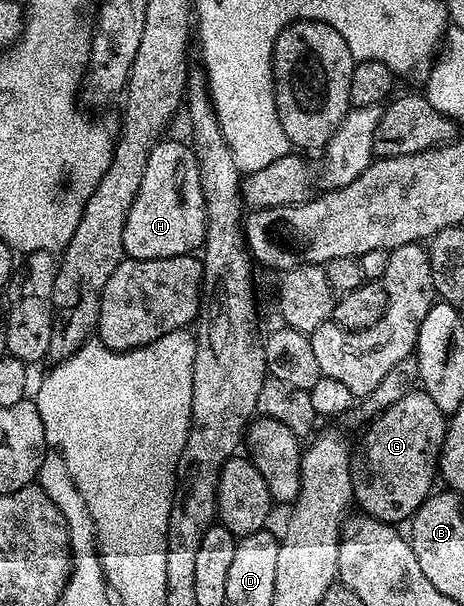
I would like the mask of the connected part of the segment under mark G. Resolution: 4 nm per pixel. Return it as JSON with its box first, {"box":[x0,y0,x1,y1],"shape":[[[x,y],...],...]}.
{"box":[353,390,447,526],"shape":[[[411,390],[395,406],[383,410],[374,416],[371,423],[364,429],[365,437],[361,445],[356,445],[353,452],[353,499],[356,507],[364,515],[375,518],[384,524],[401,526],[401,523],[412,518],[428,496],[434,491],[433,479],[439,476],[439,461],[441,458],[441,447],[445,441],[445,429],[447,427],[446,413],[431,402],[431,398],[423,390]]]}

